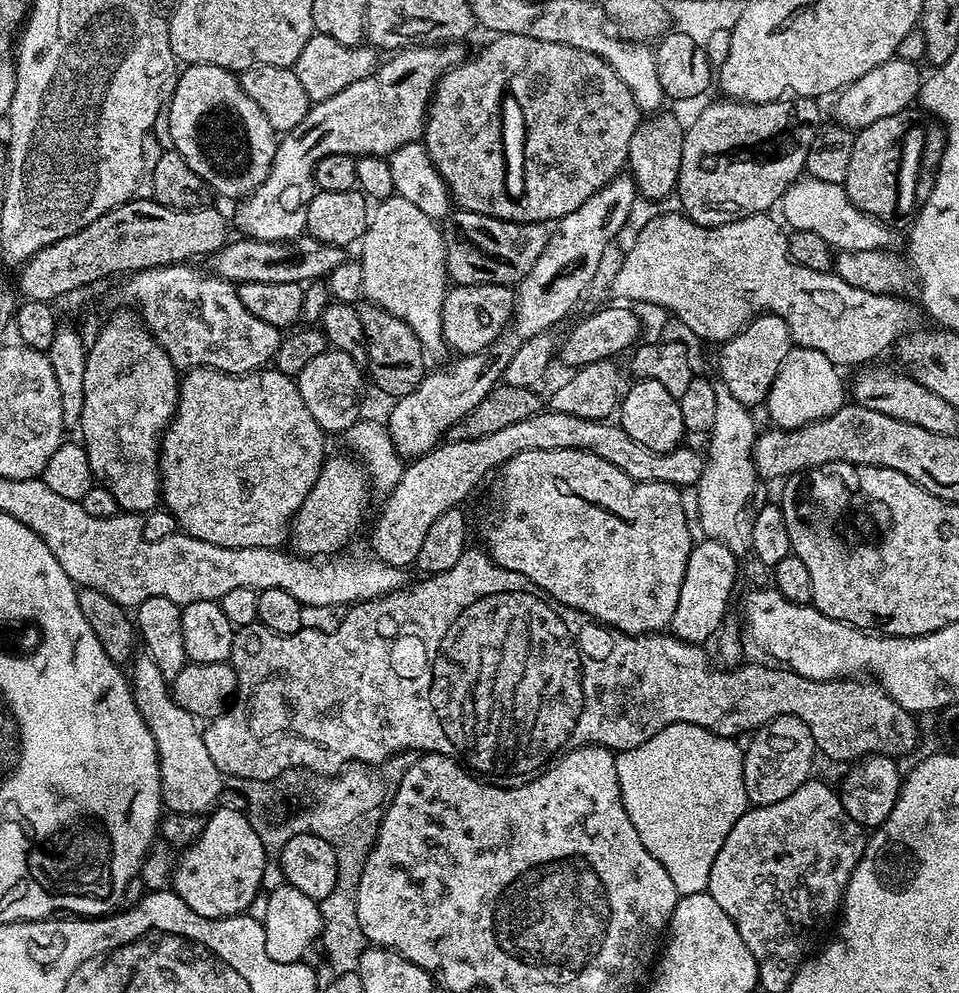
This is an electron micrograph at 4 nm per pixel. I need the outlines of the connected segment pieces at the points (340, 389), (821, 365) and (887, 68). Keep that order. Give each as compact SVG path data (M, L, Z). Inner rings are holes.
M335 350L318 354L318 358L313 358L299 376L295 377L298 390L302 394L302 402L306 402L306 410L314 414L314 422L318 422L318 426L326 434L347 433L348 428L361 419L360 399L364 396L364 380L366 384L361 365L356 364L350 354Z
M799 346L791 348L768 391L766 409L771 423L777 428L801 428L834 414L846 402L846 380L844 384L840 375L841 369L826 354Z
M899 58L882 62L882 66L874 66L870 74L862 74L862 78L840 89L835 97L837 100L832 108L831 119L849 130L859 130L870 126L870 122L878 122L878 118L890 118L890 114L898 114L906 108L913 107L920 95L920 67L919 63L911 64Z

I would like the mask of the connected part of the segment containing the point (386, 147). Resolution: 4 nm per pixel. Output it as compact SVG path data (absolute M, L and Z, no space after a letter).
M444 42L441 44L417 44L411 48L401 48L388 61L381 63L375 72L371 72L366 78L362 78L362 82L354 82L354 86L346 86L346 90L338 90L338 94L334 94L325 100L317 100L309 107L306 118L302 118L302 122L298 122L298 126L294 126L290 131L283 133L282 139L276 145L276 153L274 154L274 162L270 166L270 174L266 174L266 178L262 182L262 186L258 186L250 195L245 196L243 200L235 205L236 220L234 216L234 224L241 228L245 237L254 240L293 240L295 236L301 235L306 229L306 214L304 209L316 195L318 189L316 187L316 163L323 157L330 154L350 154L351 156L391 156L394 150L398 150L407 144L415 144L423 137L424 122L428 118L428 101L432 99L432 91L436 89L436 84L457 64L466 59L465 45L460 42Z

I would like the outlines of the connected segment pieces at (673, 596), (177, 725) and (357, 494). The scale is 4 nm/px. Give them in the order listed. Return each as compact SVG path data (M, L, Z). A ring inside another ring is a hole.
M522 450L522 454L514 454L514 458L502 465L495 480L496 489L492 492L492 509L488 512L488 525L484 528L485 545L483 544L495 564L530 578L530 582L534 582L558 602L586 613L609 628L617 628L619 632L642 636L645 632L658 632L671 625L674 606L678 606L678 598L682 594L686 562L694 543L692 532L688 529L688 516L684 513L684 500L680 497L683 496L681 489L674 484L631 480L625 472L618 470L618 466L610 466L606 458L598 458L598 454L582 450Z
M140 654L132 664L132 672L130 668L130 683L134 702L146 726L150 726L150 734L154 734L160 763L160 798L163 807L169 812L182 814L207 813L217 803L215 800L220 796L220 787L226 780L218 766L214 766L210 750L206 750L201 725L195 716L178 706L172 697L169 677L158 670L158 662L154 662L154 658Z
M329 455L320 467L312 492L292 515L286 537L291 551L305 558L328 558L339 553L360 528L368 508L370 477L359 459L351 455ZM340 548L340 549L339 549Z

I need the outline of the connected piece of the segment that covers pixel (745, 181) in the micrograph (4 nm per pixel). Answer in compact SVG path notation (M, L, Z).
M720 98L717 104L708 104L696 116L696 121L687 125L684 141L682 142L682 166L678 170L678 182L676 183L675 195L681 200L683 215L687 216L696 224L704 228L717 228L726 222L741 220L747 216L753 216L759 212L768 212L775 209L780 201L784 198L784 191L790 187L795 180L801 179L805 171L807 162L807 152L810 150L811 143L814 142L815 136L822 128L820 122L820 108L815 99L812 98L785 98L782 100L771 100L765 104L746 104L743 100L730 100Z

